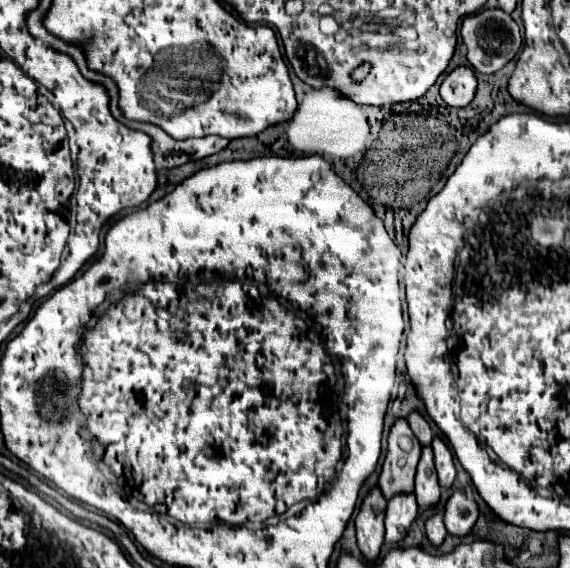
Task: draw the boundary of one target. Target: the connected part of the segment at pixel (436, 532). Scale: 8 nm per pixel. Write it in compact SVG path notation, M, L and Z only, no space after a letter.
M434 514L432 518L426 520L426 538L434 548L438 548L444 542L446 528L444 528L444 522L442 522L442 514Z

